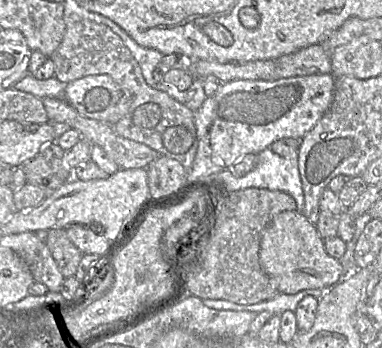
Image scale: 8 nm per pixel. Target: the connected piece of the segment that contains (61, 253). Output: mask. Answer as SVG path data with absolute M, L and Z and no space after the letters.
M49 229L46 245L62 275L65 278L74 276L84 254L69 239L66 229Z

